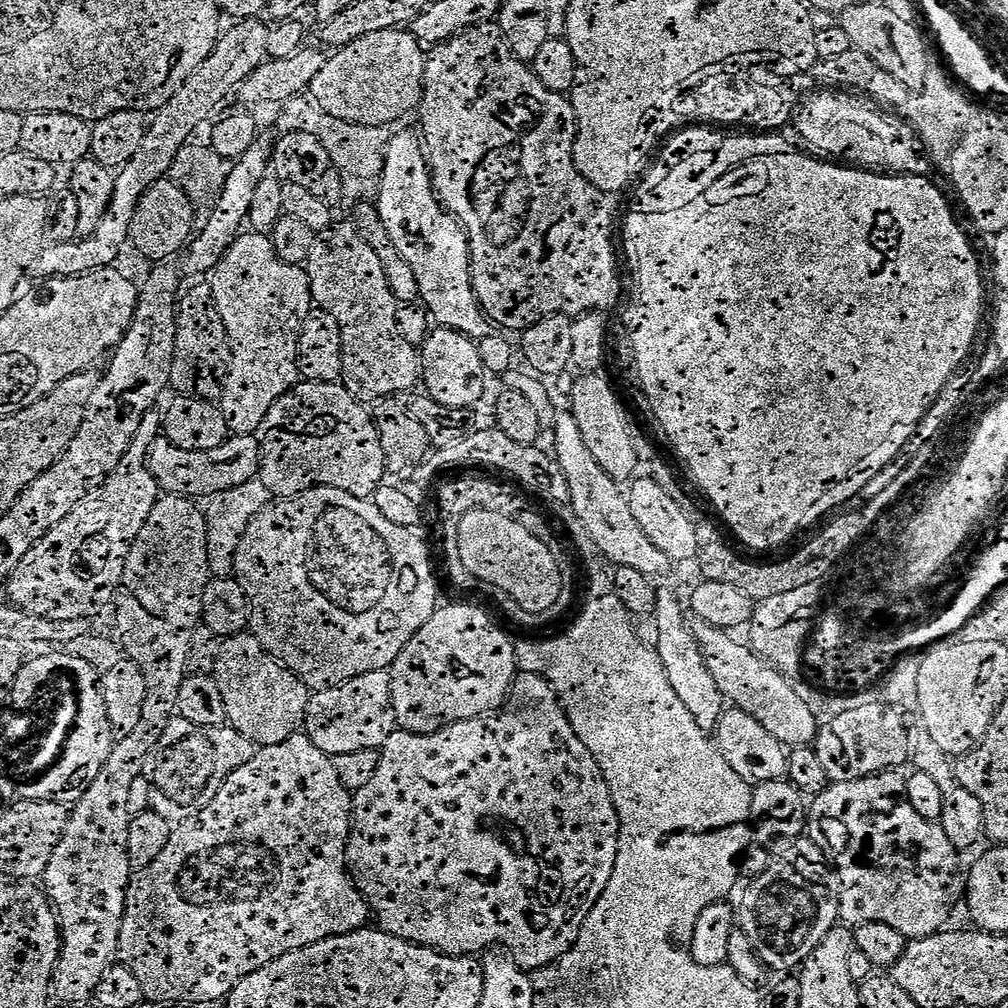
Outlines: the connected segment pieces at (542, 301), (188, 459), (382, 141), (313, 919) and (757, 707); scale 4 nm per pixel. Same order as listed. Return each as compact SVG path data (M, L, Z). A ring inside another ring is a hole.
M595 188L592 198L588 202L576 202L574 212L564 216L562 220L554 222L554 226L546 232L542 240L542 250L536 260L532 260L526 266L518 264L518 284L516 284L516 298L520 298L522 304L518 306L530 306L524 302L534 302L530 308L530 316L522 322L526 329L526 322L534 321L536 314L545 312L548 316L568 316L575 318L584 315L585 312L599 312L609 310L620 300L620 276L616 273L616 248L612 245L612 204L609 197Z
M229 435L220 446L212 450L182 450L174 442L159 438L150 446L148 464L150 473L160 483L161 489L169 496L186 496L197 498L211 498L214 494L222 494L222 490L230 490L234 486L242 486L242 482L257 479L260 470L260 453L262 444L256 436Z
M307 95L290 98L285 104L279 105L278 112L280 112L280 117L277 118L276 124L280 127L281 133L314 134L314 138L318 138L318 142L326 146L326 154L330 154L330 162L334 162L340 175L342 196L345 201L371 201L379 193L384 170L384 155L390 139L387 127L356 125L331 117Z
M297 734L286 738L286 742L261 747L248 759L246 766L238 766L238 770L225 778L218 794L214 794L211 802L197 816L181 820L171 829L169 842L157 860L137 871L128 882L118 960L127 966L134 978L138 978L145 1001L153 1000L156 1004L212 1004L215 1000L223 1001L234 990L234 986L246 978L246 974L262 970L262 966L274 962L274 958L282 958L282 954L302 950L302 946L310 946L331 936L341 936L365 927L370 920L368 902L353 884L346 863L351 826L352 796L344 789L342 782L338 782L332 757L318 750L318 746L314 746L308 736Z
M697 618L691 621L691 627L701 647L706 667L731 707L750 714L750 718L755 718L769 734L774 734L774 738L778 738L778 742L789 749L815 741L818 731L816 712L808 705L807 698L795 688L797 685L793 681L778 674L778 670L771 668L745 641L743 644L735 640L731 631L715 628Z

